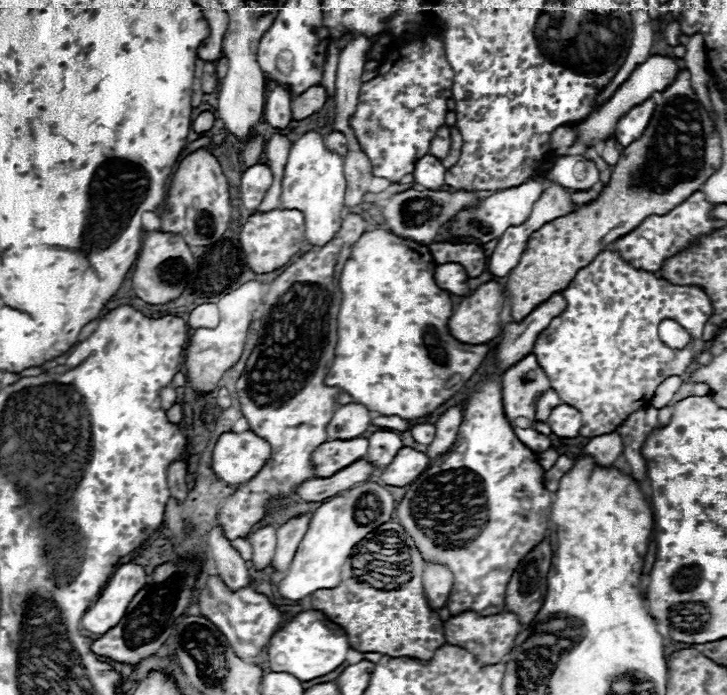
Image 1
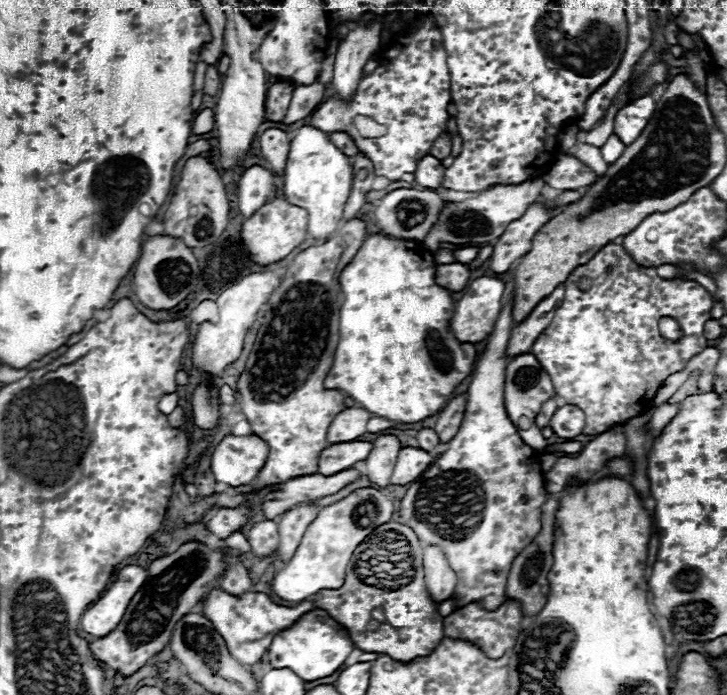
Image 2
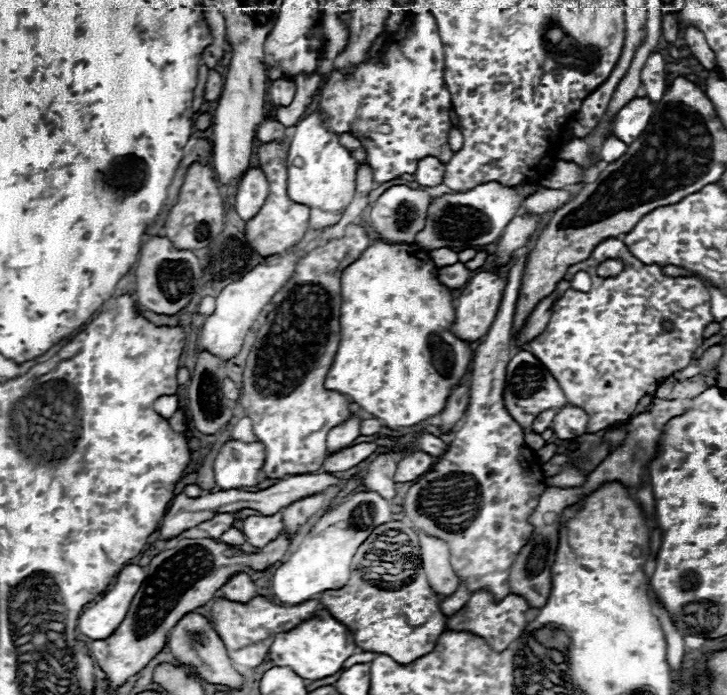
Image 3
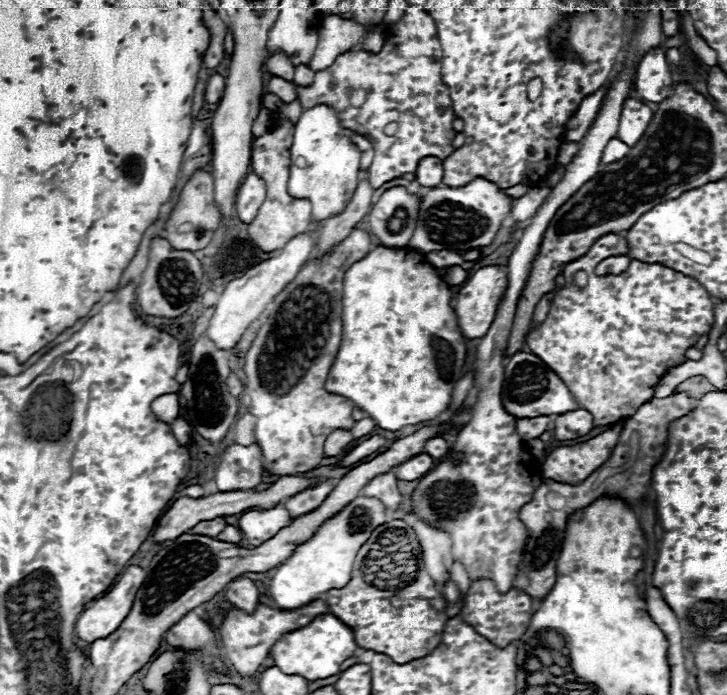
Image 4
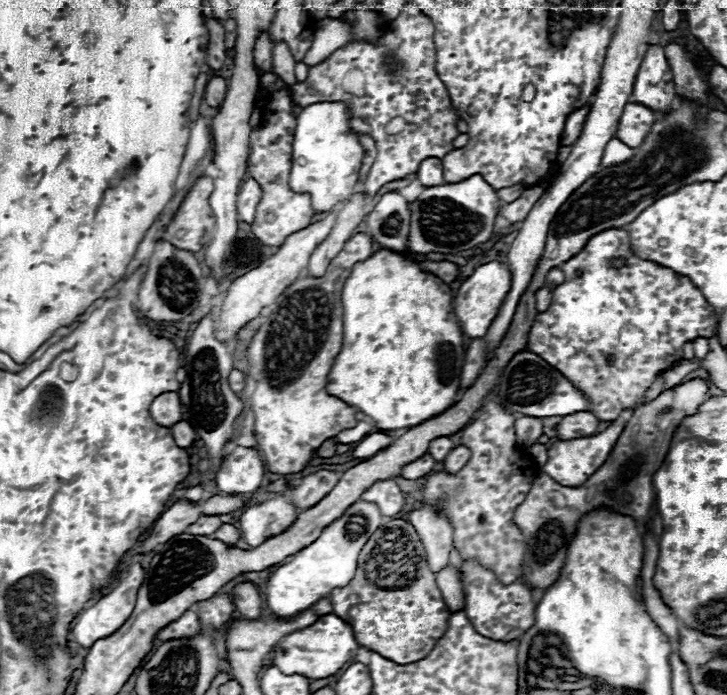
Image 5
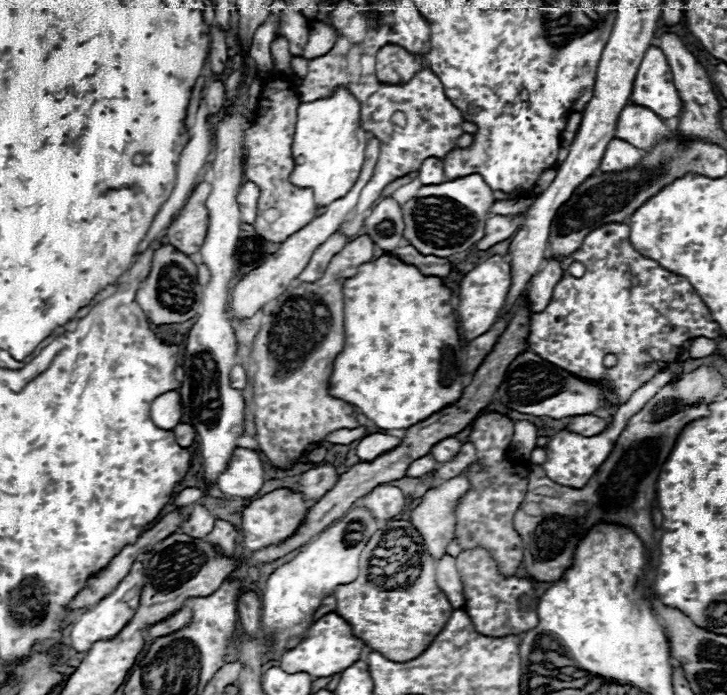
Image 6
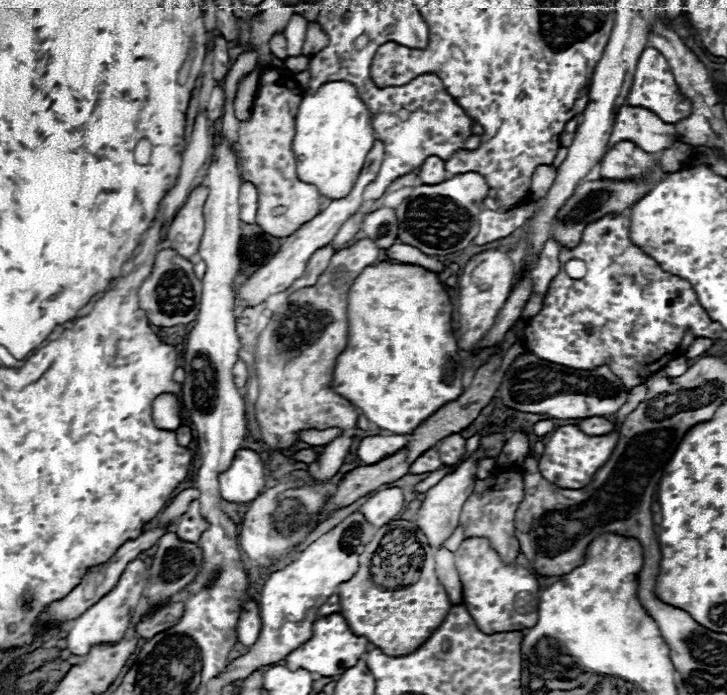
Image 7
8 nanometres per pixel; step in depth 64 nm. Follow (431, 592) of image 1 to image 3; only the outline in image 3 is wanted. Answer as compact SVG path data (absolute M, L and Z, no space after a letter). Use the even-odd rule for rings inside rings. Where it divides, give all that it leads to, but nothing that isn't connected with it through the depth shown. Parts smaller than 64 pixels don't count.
M418 532L418 540L422 548L422 568L426 572L426 578L430 580L430 586L440 596L454 594L458 586L458 576L450 564L448 544L424 532Z

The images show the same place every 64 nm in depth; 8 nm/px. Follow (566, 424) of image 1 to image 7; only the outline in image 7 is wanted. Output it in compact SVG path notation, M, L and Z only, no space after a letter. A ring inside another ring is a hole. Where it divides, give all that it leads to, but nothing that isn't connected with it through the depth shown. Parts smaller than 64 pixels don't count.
M592 416L590 420L582 420L580 428L588 436L604 436L604 434L610 434L614 430L614 424L602 416Z

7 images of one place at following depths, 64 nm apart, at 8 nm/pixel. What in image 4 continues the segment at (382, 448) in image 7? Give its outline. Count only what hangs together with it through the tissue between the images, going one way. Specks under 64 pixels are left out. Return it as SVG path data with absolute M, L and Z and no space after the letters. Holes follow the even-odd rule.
M376 434L376 436L370 436L370 438L366 438L366 440L362 440L358 446L354 446L354 448L350 450L350 454L340 460L340 464L342 464L342 466L354 464L354 462L358 462L358 460L374 454L374 452L376 452L380 446L384 446L384 444L386 444L386 438L382 438L382 436L378 436L378 434Z

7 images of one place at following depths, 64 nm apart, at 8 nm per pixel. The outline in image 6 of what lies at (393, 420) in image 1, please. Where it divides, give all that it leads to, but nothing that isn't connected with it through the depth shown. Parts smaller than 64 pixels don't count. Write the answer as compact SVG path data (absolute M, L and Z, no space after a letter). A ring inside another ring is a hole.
M358 426L358 428L354 428L354 430L346 430L346 428L342 428L342 430L334 430L334 432L330 432L322 442L328 442L328 444L350 444L350 442L354 442L354 440L360 440L362 436L364 436L364 426Z

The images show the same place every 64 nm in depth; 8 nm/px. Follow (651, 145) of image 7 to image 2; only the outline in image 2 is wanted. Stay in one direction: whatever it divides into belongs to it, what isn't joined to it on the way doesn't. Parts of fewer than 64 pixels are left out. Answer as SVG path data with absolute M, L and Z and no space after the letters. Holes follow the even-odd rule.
M650 94L632 100L628 106L620 108L614 120L614 134L628 146L646 128L650 116L654 114L654 98Z

